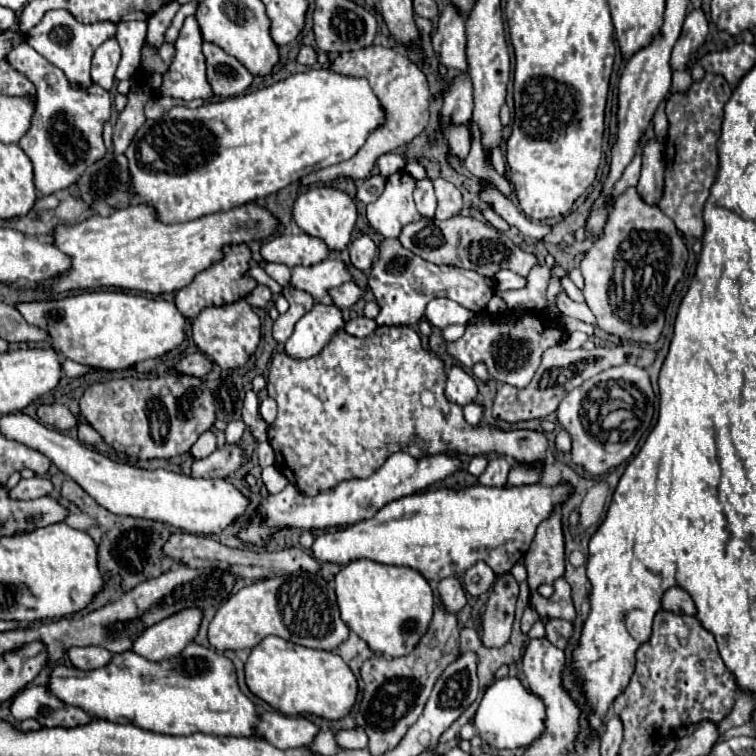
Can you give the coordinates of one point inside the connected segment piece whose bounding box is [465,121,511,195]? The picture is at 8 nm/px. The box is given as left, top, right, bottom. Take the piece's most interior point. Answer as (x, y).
(478, 163)

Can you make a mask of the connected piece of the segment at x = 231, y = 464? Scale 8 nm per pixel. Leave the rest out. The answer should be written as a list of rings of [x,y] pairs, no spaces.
[[[225,445],[221,449],[217,449],[215,453],[211,453],[205,459],[199,459],[193,463],[193,477],[231,477],[245,461],[245,449],[239,445]]]

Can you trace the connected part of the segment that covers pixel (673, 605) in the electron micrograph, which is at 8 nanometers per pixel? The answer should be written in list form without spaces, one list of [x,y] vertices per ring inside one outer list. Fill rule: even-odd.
[[[671,587],[663,595],[663,609],[679,613],[679,615],[695,615],[695,611],[697,611],[691,595],[681,587]]]

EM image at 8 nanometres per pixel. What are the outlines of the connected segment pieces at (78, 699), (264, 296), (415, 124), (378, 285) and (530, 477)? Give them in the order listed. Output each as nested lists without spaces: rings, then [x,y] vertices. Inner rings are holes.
[[[189,643],[189,645],[183,649],[183,653],[179,653],[177,657],[165,659],[165,661],[149,661],[149,659],[145,659],[145,657],[133,653],[133,651],[127,651],[127,653],[113,655],[113,659],[111,659],[105,667],[91,669],[91,671],[69,669],[69,667],[59,667],[59,665],[57,665],[57,667],[53,667],[53,671],[51,671],[49,689],[51,689],[61,701],[65,701],[65,703],[69,703],[69,705],[77,705],[77,707],[85,709],[85,711],[87,711],[89,715],[93,715],[93,717],[99,717],[99,719],[105,719],[105,721],[115,721],[115,723],[123,723],[123,721],[125,721],[125,723],[131,723],[131,725],[137,725],[137,727],[141,727],[141,729],[155,731],[155,733],[193,735],[193,733],[201,731],[201,733],[209,733],[209,735],[233,735],[233,737],[257,737],[257,739],[261,739],[261,737],[257,735],[257,731],[255,731],[257,725],[259,725],[259,713],[257,713],[253,701],[241,693],[241,689],[239,689],[239,685],[237,685],[237,677],[231,677],[231,673],[235,673],[235,667],[233,667],[233,663],[231,663],[225,655],[217,653],[217,651],[211,649],[211,647],[203,647],[203,645],[199,645],[199,643]]]
[[[257,285],[257,287],[245,297],[245,301],[247,301],[249,305],[253,305],[253,307],[265,307],[265,305],[271,301],[271,291],[269,291],[269,287],[265,287],[265,285]]]
[[[371,45],[367,49],[361,51],[351,51],[351,53],[341,53],[333,63],[331,69],[343,75],[355,75],[355,77],[365,77],[371,83],[371,89],[375,91],[375,95],[379,97],[383,109],[385,109],[385,123],[371,133],[371,137],[367,139],[367,143],[359,149],[359,153],[355,157],[351,157],[349,161],[331,165],[327,169],[321,169],[317,173],[311,173],[307,177],[301,179],[303,185],[307,183],[329,183],[337,177],[351,177],[351,179],[365,179],[371,175],[375,161],[389,151],[395,151],[407,143],[411,143],[429,123],[429,99],[431,99],[431,91],[429,91],[429,83],[425,73],[415,67],[413,61],[409,61],[403,53],[389,49],[389,47],[381,47],[381,45]]]
[[[385,239],[379,245],[379,259],[371,267],[369,289],[375,295],[375,301],[381,307],[377,315],[377,325],[417,325],[425,313],[425,305],[437,295],[445,295],[459,305],[471,309],[473,313],[485,311],[489,299],[495,293],[495,283],[489,277],[483,277],[475,271],[449,267],[449,265],[433,265],[423,261],[405,249],[399,239]]]
[[[545,461],[533,463],[533,465],[523,465],[523,463],[515,463],[509,471],[509,481],[507,487],[517,487],[517,485],[531,485],[531,483],[539,483],[541,475],[545,469]]]

